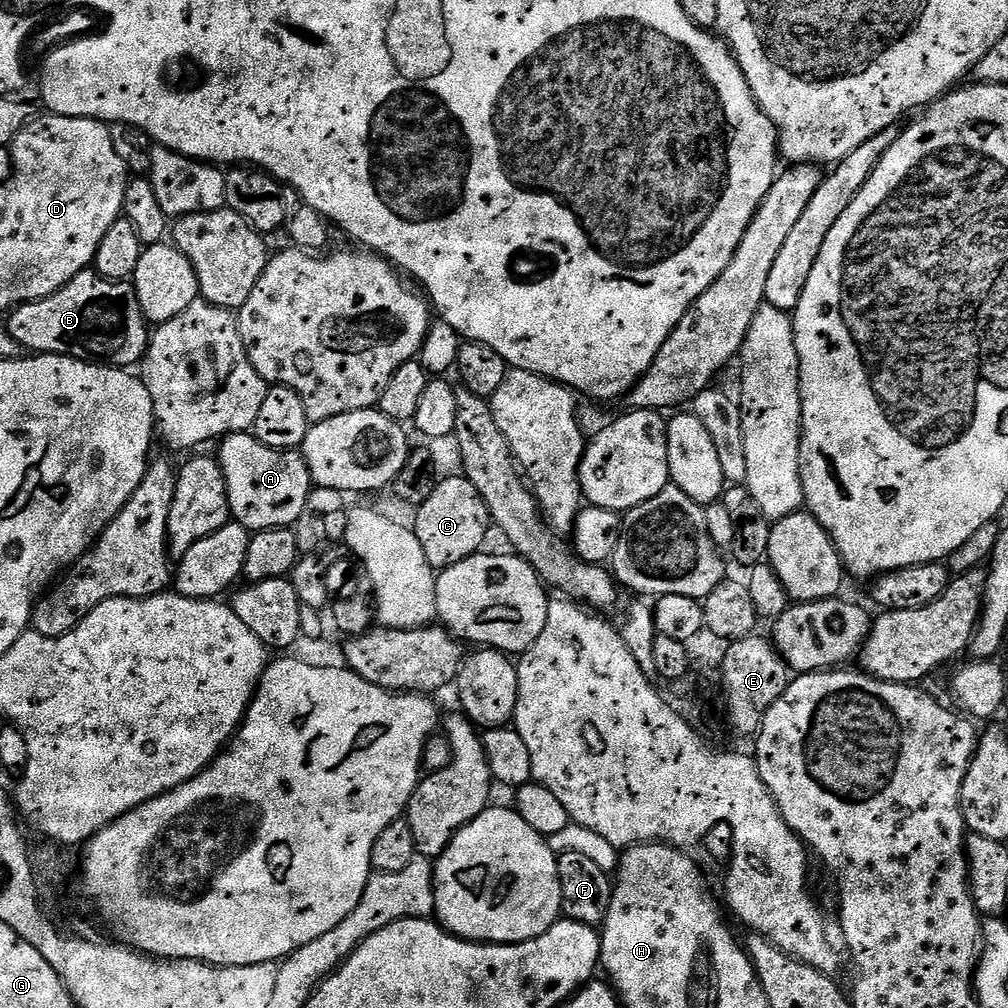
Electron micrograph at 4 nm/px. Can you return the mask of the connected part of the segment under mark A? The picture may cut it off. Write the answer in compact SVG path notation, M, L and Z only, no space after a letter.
M233 432L219 441L218 459L226 478L232 520L255 534L271 528L292 528L314 487L303 455L271 448L247 432Z

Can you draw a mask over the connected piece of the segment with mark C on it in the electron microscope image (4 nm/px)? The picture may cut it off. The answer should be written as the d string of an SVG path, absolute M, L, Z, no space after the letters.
M457 474L445 480L443 477L437 483L434 494L419 504L415 512L414 531L418 542L422 542L422 550L426 550L426 562L432 569L452 567L485 547L483 544L490 529L490 513L482 494L467 476Z

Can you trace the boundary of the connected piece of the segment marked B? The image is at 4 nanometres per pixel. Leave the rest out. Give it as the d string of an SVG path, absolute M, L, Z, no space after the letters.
M92 270L78 273L70 283L62 286L62 290L46 298L11 309L8 318L6 329L17 342L28 348L29 353L45 356L72 356L75 360L99 362L125 370L143 361L150 339L150 325L138 302L135 283L127 280L105 280L103 276Z

